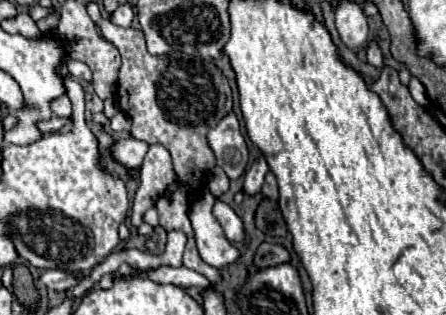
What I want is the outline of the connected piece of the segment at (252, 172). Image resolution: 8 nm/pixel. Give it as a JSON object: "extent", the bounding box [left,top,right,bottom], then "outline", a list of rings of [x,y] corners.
{"extent":[244,156,268,194],"outline":[[[260,156],[244,174],[244,190],[248,194],[258,194],[260,188],[262,188],[262,182],[264,182],[264,176],[268,172],[268,164],[266,164],[266,158]]]}

